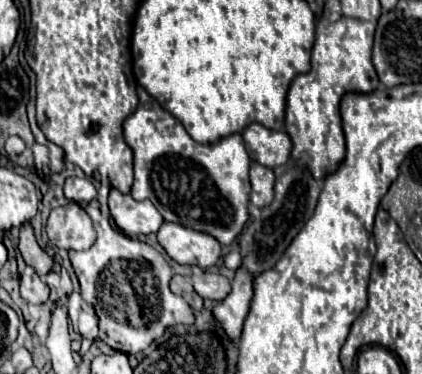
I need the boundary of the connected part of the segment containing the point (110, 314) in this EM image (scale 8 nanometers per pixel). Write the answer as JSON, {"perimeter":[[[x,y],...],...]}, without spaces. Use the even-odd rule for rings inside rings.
{"perimeter":[[[89,204],[85,210],[93,220],[97,240],[89,250],[69,250],[69,258],[81,284],[81,296],[99,316],[99,338],[113,350],[137,354],[159,338],[167,326],[193,324],[191,306],[169,290],[173,272],[163,254],[145,242],[125,236],[99,212],[95,204]]]}

